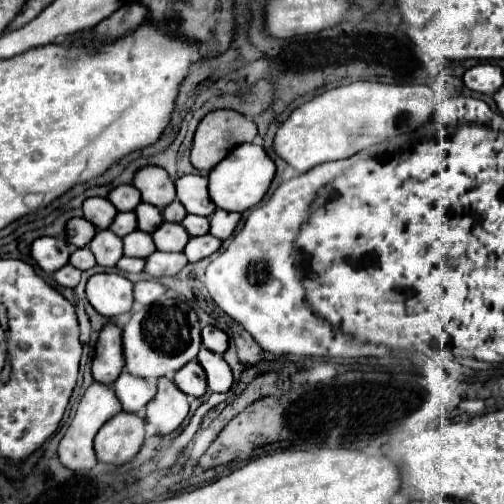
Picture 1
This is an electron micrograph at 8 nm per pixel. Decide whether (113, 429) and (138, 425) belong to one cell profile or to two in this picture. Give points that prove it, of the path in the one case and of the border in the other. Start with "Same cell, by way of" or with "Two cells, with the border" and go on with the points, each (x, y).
Same cell, by way of (126, 425)

